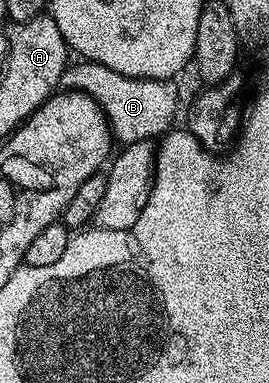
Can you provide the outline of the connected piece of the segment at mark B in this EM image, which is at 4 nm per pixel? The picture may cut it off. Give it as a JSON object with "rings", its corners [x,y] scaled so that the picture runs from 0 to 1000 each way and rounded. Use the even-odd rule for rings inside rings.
{"rings":[[[301,154],[283,164],[260,167],[234,185],[223,230],[349,253],[405,316],[409,347],[454,381],[584,363],[632,345],[647,324],[639,316],[658,305],[658,232],[639,209],[535,211],[528,201],[442,196],[349,159]]]}

